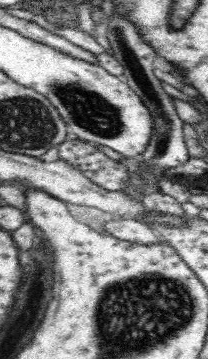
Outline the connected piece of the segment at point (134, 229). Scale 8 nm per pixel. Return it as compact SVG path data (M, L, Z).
M135 219L129 220L109 220L103 224L103 230L115 238L133 243L152 245L160 243L163 238L153 230L153 226L141 223Z

